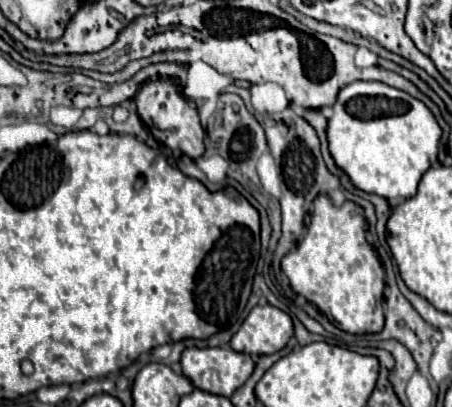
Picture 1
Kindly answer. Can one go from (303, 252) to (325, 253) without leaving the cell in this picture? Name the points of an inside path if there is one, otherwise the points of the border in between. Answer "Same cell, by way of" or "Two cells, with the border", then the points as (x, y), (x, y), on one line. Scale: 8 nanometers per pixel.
Same cell, by way of (314, 248)

